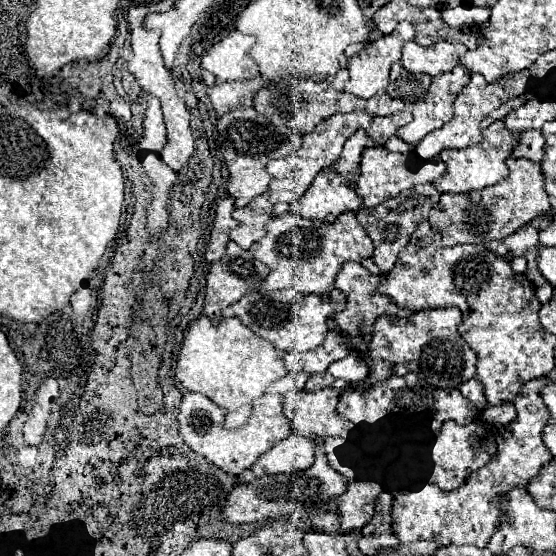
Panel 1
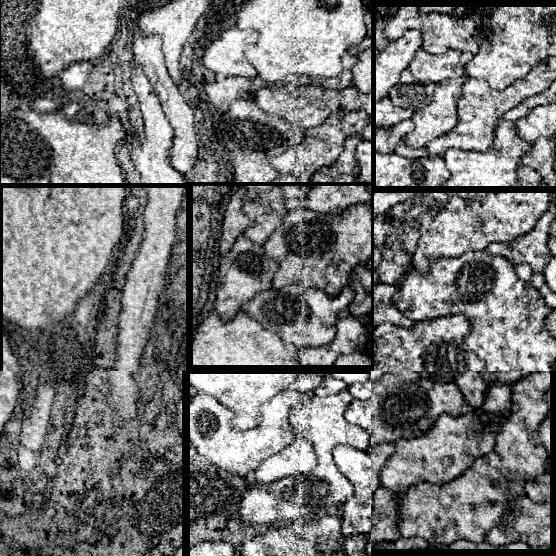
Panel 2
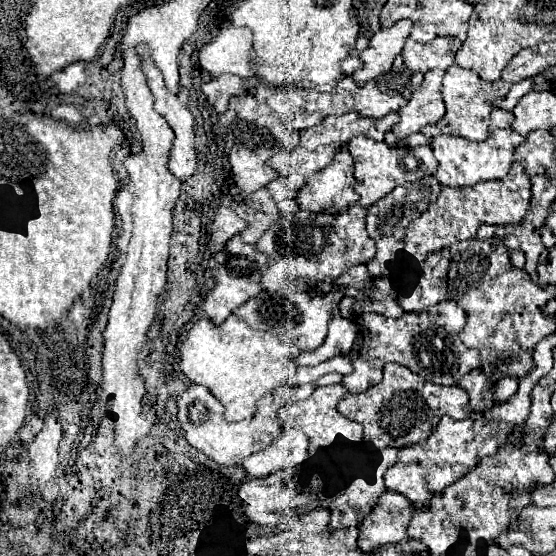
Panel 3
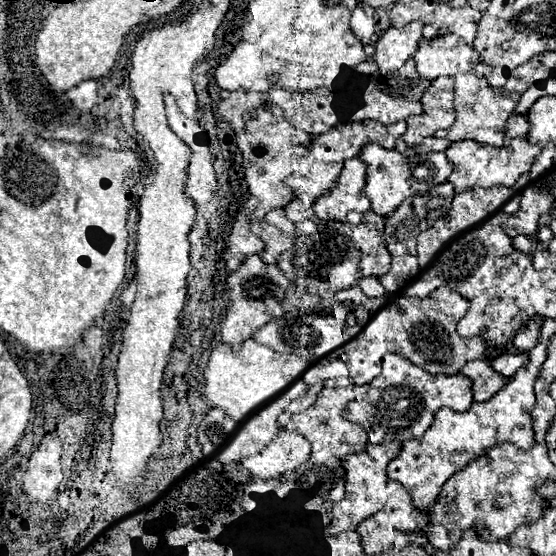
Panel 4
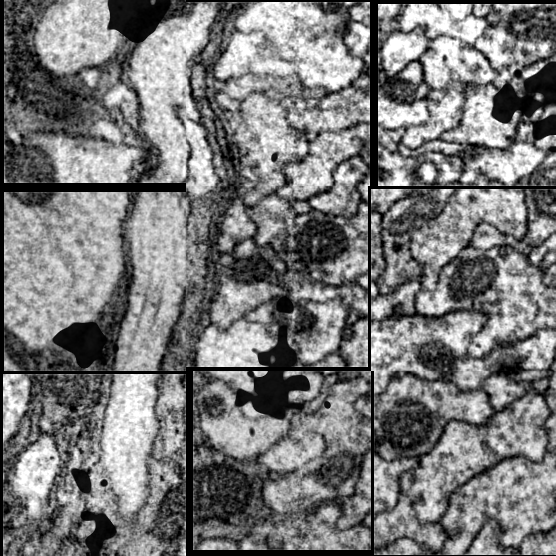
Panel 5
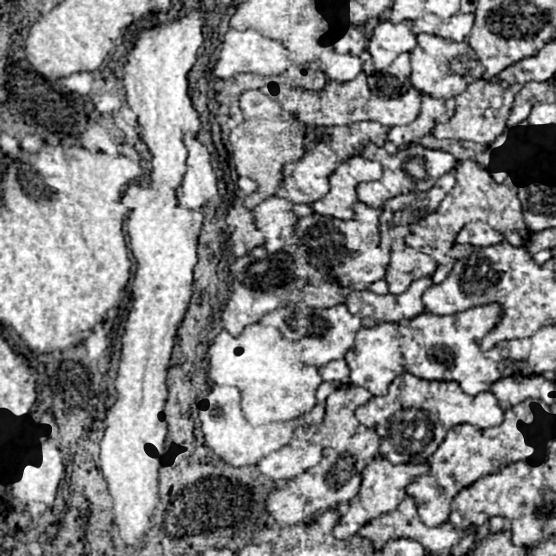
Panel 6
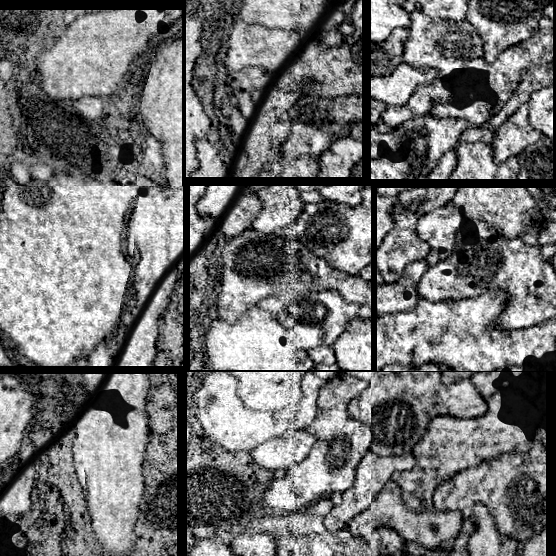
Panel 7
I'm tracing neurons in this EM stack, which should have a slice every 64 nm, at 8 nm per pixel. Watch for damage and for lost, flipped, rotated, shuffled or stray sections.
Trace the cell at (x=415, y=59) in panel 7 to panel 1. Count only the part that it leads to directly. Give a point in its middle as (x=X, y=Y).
(x=443, y=57)

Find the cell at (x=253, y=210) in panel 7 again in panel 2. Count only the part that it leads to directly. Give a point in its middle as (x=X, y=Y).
(x=236, y=223)

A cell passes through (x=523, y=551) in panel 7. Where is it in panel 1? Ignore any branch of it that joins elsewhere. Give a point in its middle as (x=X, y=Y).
(x=525, y=525)

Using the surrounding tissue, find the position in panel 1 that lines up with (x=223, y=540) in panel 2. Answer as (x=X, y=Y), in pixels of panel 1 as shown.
(x=219, y=537)

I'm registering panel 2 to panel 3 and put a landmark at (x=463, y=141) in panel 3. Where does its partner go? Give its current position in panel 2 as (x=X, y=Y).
(x=474, y=153)

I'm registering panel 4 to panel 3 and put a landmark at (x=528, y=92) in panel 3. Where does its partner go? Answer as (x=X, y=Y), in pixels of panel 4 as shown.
(x=539, y=98)

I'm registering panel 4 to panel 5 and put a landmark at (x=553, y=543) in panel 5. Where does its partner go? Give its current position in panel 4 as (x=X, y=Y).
(x=546, y=534)

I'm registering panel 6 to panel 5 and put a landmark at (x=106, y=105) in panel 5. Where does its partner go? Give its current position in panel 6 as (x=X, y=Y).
(x=96, y=107)

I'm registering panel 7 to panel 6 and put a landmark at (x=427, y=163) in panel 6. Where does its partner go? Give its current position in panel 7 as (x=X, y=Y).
(x=423, y=145)

